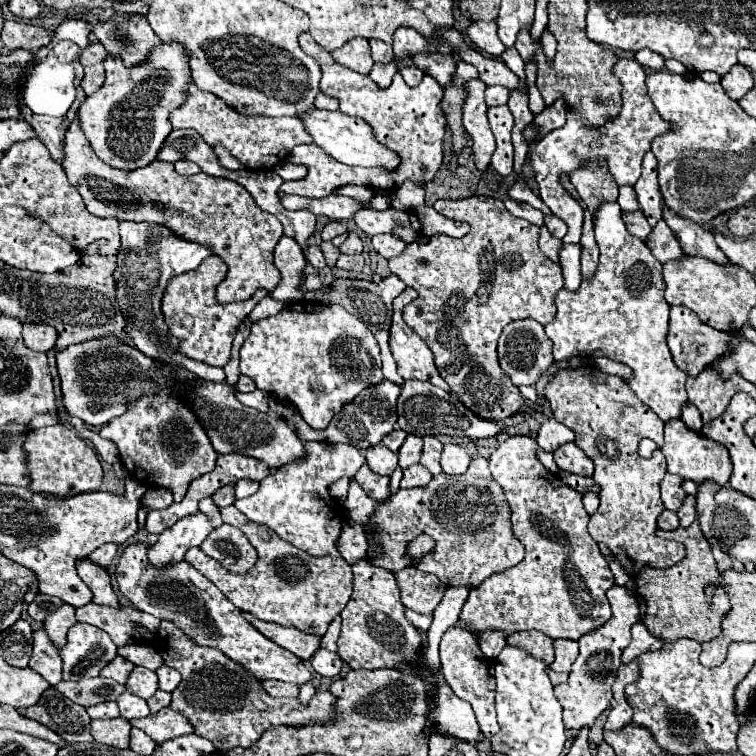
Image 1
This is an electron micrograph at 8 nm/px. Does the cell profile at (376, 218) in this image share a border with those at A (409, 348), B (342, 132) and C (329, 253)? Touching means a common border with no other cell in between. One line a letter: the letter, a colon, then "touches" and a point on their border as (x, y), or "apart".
A: apart
B: apart
C: apart

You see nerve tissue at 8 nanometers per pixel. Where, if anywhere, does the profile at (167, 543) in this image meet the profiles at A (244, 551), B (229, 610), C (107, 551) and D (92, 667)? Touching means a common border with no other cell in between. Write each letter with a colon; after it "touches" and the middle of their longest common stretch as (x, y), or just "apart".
A: touches (206, 535)
B: touches (157, 566)
C: apart
D: apart

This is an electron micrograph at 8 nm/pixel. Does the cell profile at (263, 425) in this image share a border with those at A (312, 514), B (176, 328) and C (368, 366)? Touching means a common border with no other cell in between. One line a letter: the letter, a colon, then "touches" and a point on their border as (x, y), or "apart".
A: touches (296, 459)
B: touches (233, 340)
C: touches (241, 348)

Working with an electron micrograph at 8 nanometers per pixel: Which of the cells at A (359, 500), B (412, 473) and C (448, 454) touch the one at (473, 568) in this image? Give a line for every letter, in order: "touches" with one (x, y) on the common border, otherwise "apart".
A: touches (373, 513)
B: touches (413, 487)
C: touches (464, 471)

